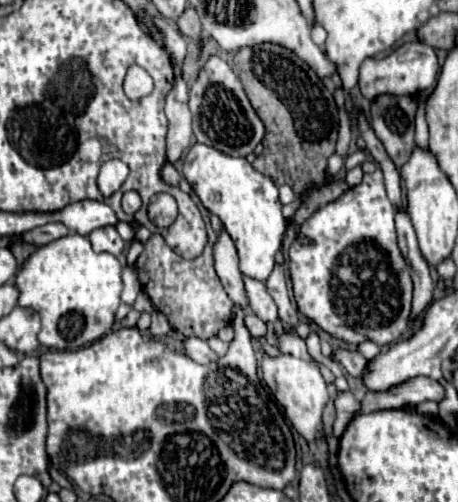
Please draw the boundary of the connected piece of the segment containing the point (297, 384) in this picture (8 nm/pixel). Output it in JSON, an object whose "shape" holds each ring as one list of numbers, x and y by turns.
{"shape":[[280,354,280,356,262,356,262,380,270,388,272,396,276,402,284,408,286,418,292,422,292,426,298,430,300,436,306,440,312,440,322,426,322,410,324,404,328,402,328,392,326,392,326,380,322,378,320,370,306,360,294,358,290,354]]}

